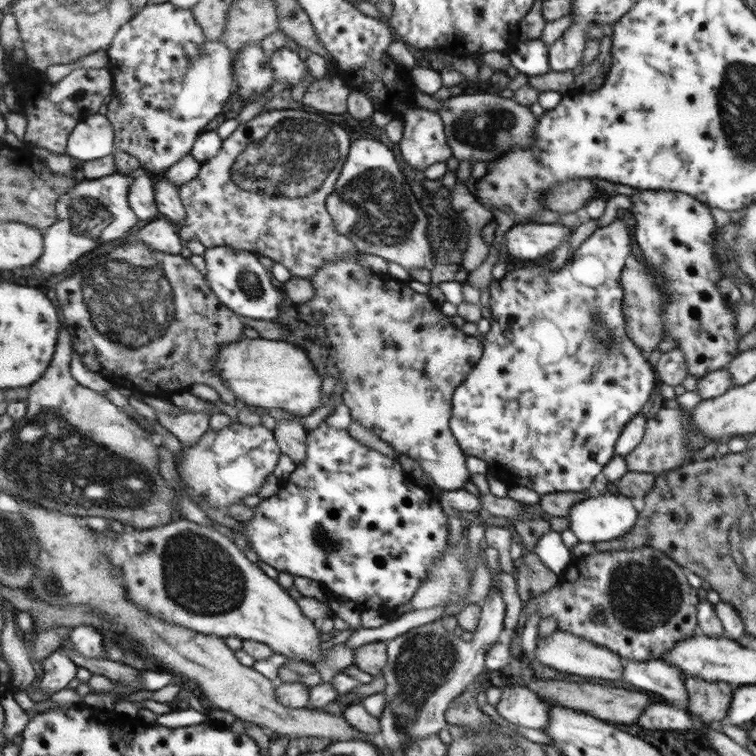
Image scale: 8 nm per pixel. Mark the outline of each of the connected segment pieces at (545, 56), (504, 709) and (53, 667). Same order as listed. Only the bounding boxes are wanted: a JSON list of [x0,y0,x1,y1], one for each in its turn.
[[508,39,551,77],[495,686,551,730],[40,649,79,695]]

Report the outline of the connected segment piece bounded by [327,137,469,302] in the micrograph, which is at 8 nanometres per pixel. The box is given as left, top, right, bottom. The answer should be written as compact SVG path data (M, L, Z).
M361 137L352 141L339 177L340 182L335 184L336 194L327 198L327 210L332 210L331 217L336 218L336 230L351 240L362 256L380 256L400 264L406 271L426 268L431 273L429 294L436 298L436 302L446 301L438 286L440 282L467 280L469 272L462 264L438 264L434 260L434 252L426 236L428 216L420 208L408 183L404 182L404 174L400 172L394 154L382 141Z

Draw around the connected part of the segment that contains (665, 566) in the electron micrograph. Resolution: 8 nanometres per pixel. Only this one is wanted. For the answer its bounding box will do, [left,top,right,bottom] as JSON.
[523,546,698,662]

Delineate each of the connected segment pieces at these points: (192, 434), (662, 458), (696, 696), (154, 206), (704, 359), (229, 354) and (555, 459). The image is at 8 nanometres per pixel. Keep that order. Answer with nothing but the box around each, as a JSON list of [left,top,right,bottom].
[[163,413,210,446],[624,406,702,473],[686,678,732,724],[129,174,163,220],[631,190,738,378],[213,336,324,417],[451,217,656,496]]

